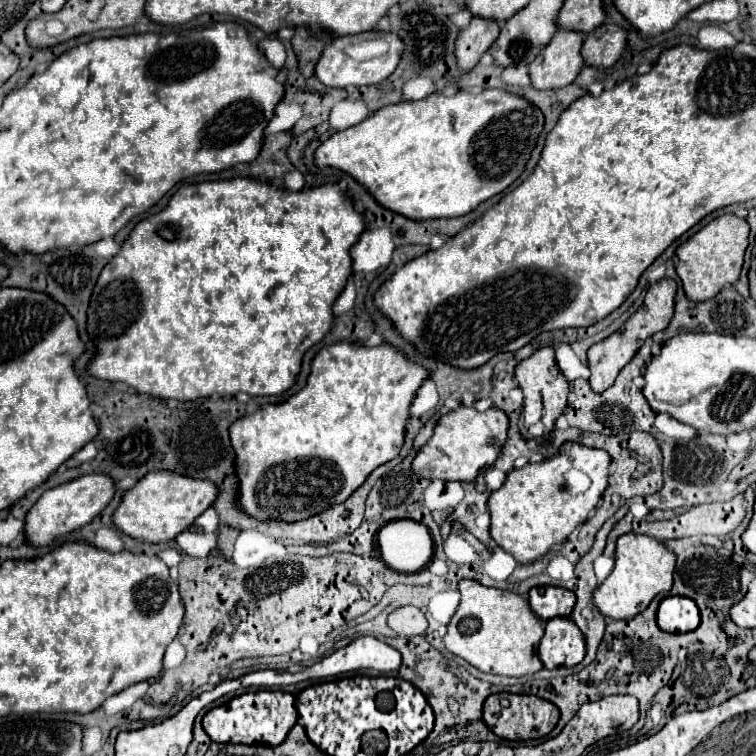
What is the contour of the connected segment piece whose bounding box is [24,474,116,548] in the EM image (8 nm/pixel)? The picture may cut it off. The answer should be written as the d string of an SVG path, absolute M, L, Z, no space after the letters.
M102 474L80 476L72 482L46 490L26 514L26 526L24 526L26 542L34 548L44 548L52 540L86 526L112 500L114 492L116 492L114 482L110 480L110 476L102 476Z

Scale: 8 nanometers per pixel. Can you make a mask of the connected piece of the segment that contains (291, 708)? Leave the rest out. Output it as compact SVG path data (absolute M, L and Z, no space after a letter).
M258 690L258 692L246 692L242 696L232 698L228 704L212 708L202 724L206 734L212 742L232 742L232 744L266 744L266 746L278 746L288 736L290 728L298 720L296 700L288 692L280 690Z

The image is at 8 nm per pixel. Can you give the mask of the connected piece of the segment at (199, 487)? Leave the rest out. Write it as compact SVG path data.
M166 470L148 472L122 496L118 508L112 514L112 522L118 530L134 540L142 538L144 542L152 544L170 542L180 532L184 532L206 508L212 506L216 494L218 488L210 480L194 480Z

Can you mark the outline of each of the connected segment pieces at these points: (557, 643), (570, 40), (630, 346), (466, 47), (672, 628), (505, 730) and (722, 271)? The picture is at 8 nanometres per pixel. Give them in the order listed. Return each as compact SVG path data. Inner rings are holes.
M550 618L538 646L538 658L544 668L574 666L582 662L586 642L580 628L570 618Z
M558 30L550 44L528 66L530 86L536 90L548 90L572 84L584 64L580 56L582 40L584 34L580 32Z
M662 278L656 284L650 286L648 296L644 298L644 304L622 324L622 330L618 328L614 334L610 334L608 338L604 338L602 342L594 344L588 350L588 368L590 368L590 386L594 392L604 392L606 388L610 388L618 376L618 372L634 358L634 354L638 352L638 348L644 344L646 338L650 338L652 334L664 330L674 314L674 294L676 294L676 282L670 278Z
M472 18L468 28L460 30L456 40L456 64L462 72L468 72L478 64L480 56L498 38L498 30L500 28L494 20L484 18Z
M668 596L658 608L658 626L666 632L690 632L700 624L700 612L694 600L684 596Z
M492 694L484 702L484 714L482 720L484 724L500 738L504 740L534 740L548 736L550 730L556 726L560 718L560 712L554 704L548 700L542 700L538 696L526 696L526 694ZM506 700L506 702L504 702Z
M722 214L676 248L676 274L682 280L682 288L688 300L710 300L724 286L734 284L738 280L744 264L744 252L748 246L748 230L750 228L744 218L738 218L734 214Z

